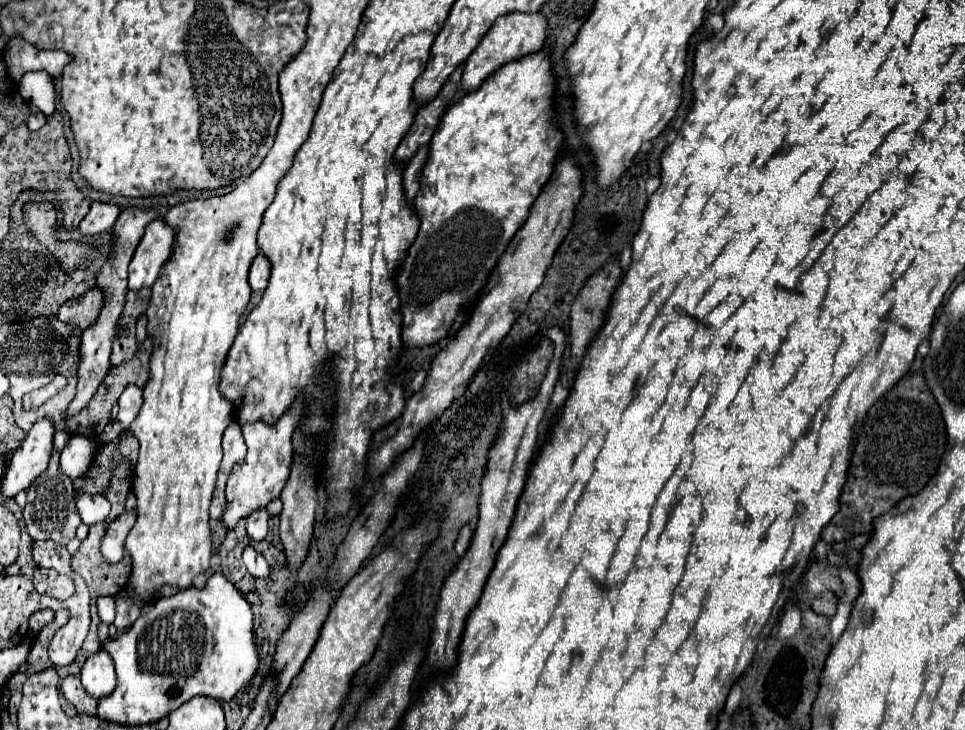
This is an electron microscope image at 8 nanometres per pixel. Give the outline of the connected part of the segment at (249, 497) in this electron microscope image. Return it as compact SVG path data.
M301 397L295 399L295 405L291 405L289 411L285 411L273 425L269 425L265 421L243 425L247 455L229 473L227 499L231 499L231 507L227 507L227 511L221 517L223 523L227 525L227 529L233 529L239 519L247 517L251 511L255 511L259 507L265 507L271 499L281 495L281 491L289 479L289 469L291 469L291 457L293 457L291 435L293 435L293 429L297 425L299 417L303 415L303 409L299 409L299 407L303 407Z

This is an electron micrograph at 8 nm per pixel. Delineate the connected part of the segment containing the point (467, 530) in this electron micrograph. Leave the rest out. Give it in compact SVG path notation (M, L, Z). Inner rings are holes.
M470 524L463 526L454 545L454 550L459 558L463 557L465 551L468 549L473 536L473 528Z

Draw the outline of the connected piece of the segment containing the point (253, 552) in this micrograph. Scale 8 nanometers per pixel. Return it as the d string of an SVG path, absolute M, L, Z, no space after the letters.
M247 545L243 549L243 563L247 567L247 571L253 575L253 577L267 577L269 575L269 563L267 559L263 557L263 553L259 553L255 547Z

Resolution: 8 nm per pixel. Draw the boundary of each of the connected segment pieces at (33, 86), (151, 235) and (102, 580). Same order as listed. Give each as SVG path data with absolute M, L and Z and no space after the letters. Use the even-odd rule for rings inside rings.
M43 71L25 73L19 83L19 93L25 101L37 105L45 115L55 113L55 89L51 75Z
M155 219L147 225L143 239L139 241L135 255L129 263L129 289L139 291L151 287L171 253L173 231L161 219Z
M107 517L103 523L91 525L89 535L81 541L77 553L71 559L73 571L81 573L81 577L89 585L91 595L95 599L101 593L103 595L117 595L117 591L123 589L123 585L127 583L127 577L131 573L131 559L129 557L111 565L103 559L103 555L99 551L99 543L101 543L101 537L105 535L109 521L111 521L111 517Z

